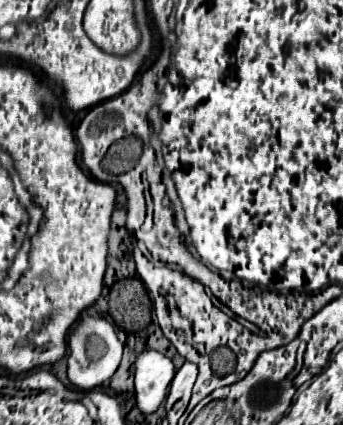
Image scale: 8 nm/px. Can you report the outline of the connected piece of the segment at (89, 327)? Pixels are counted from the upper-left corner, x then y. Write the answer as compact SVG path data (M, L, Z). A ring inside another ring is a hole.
M84 318L68 340L68 380L78 390L92 390L102 386L116 372L122 358L122 342L118 340L114 328L104 318Z

